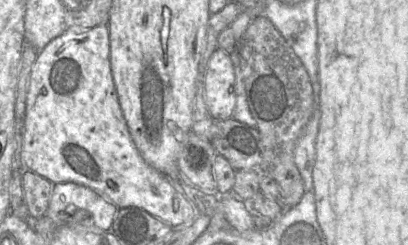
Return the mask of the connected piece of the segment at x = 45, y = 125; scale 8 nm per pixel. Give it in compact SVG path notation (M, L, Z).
M108 23L96 26L92 29L67 28L59 37L52 40L43 50L38 52L36 61L33 64L28 85L21 157L24 163L25 170L31 170L39 174L48 179L53 184L60 182L74 182L87 186L106 198L108 201L115 204L118 208L142 208L149 212L151 215L170 224L172 227L187 225L198 215L195 207L182 193L182 191L177 189L167 178L167 176L165 176L164 173L160 172L159 170L148 164L143 159L134 144L119 104L118 95L111 71Z

